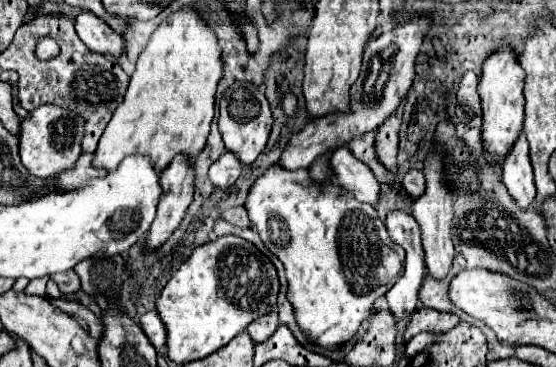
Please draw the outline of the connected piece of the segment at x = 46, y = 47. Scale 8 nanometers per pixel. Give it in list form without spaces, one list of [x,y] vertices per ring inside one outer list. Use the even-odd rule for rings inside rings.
[[[49,36],[39,39],[37,48],[35,48],[35,56],[37,56],[39,60],[51,60],[51,58],[55,58],[57,54],[59,54],[59,46],[57,46],[55,40]]]

